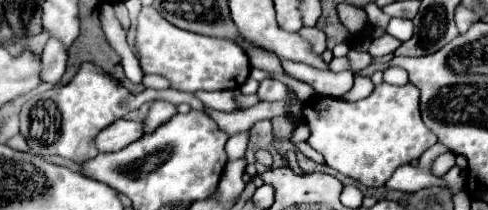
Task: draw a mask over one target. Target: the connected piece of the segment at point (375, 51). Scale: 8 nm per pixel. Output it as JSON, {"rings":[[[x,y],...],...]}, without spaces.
{"rings":[[[384,34],[384,36],[376,38],[376,40],[372,40],[372,44],[370,44],[370,50],[368,50],[368,52],[370,52],[374,58],[380,58],[380,56],[394,54],[394,50],[396,50],[400,44],[402,44],[402,42],[400,42],[400,40],[396,40],[394,36]]]}

